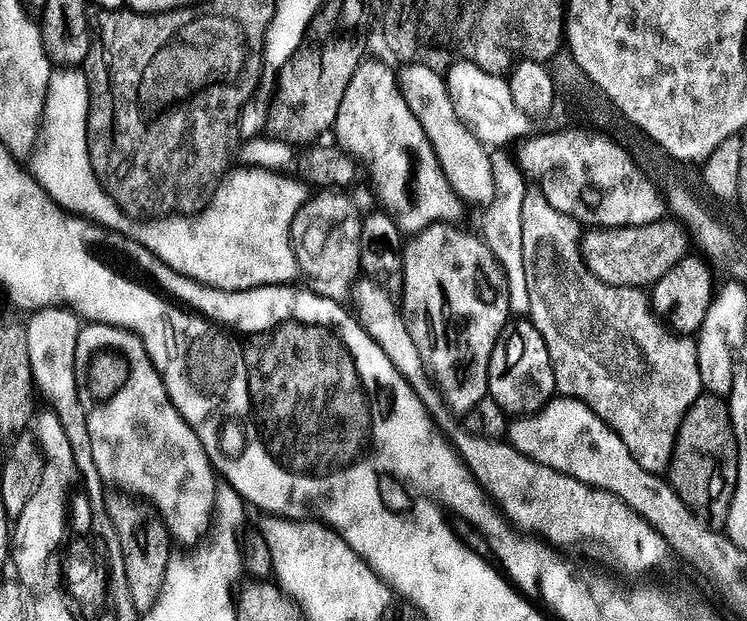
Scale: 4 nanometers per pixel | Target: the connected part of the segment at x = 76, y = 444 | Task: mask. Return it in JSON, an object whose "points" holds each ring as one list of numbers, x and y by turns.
{"points":[[48,306,36,317,29,319,29,364,32,367,32,376,35,387,49,396,58,419,65,428,70,446,73,447,74,462,79,479,84,479,84,488,88,491,88,504,92,507,92,516,102,522,108,520,106,510,106,481,98,470,98,462,94,462,94,446,90,446,90,426,86,404,80,401,80,380,76,377,76,347,82,344,82,323,77,313,64,306]]}

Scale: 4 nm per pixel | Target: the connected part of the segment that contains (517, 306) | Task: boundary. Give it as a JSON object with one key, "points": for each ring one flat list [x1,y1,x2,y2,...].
{"points":[[496,150,491,153,496,198,490,207,485,209,484,226,480,230,483,241,499,260,509,282,509,308,513,315,524,318,530,310,530,297,526,285,524,256,522,254,522,206,528,191,528,185,519,168,504,152]]}

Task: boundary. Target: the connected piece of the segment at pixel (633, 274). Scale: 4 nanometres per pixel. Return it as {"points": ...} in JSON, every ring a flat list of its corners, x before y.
{"points":[[665,218,644,227,613,228,608,234,608,244,608,268,601,271,601,280,614,286,648,288,656,285,687,256,690,239,684,226]]}

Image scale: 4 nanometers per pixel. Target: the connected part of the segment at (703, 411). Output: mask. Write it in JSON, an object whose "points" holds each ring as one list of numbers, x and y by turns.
{"points":[[704,392,691,405,681,419,672,456,672,464,667,481,679,497,696,514,706,511,712,498,712,482,716,472,715,466,731,439,731,425,729,423,728,405,725,399,712,393]]}

